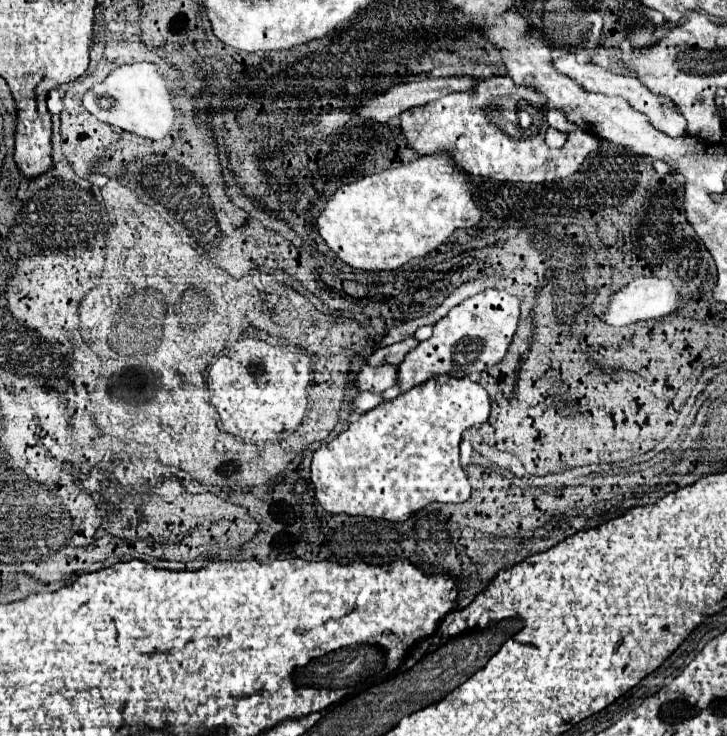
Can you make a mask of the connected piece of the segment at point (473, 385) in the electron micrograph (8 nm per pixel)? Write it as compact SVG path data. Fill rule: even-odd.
M438 376L436 380L416 386L390 402L382 402L380 406L364 412L332 442L314 452L310 478L320 506L330 514L402 522L432 502L466 502L470 498L470 482L460 466L460 438L464 430L484 424L488 416L490 398L484 388L470 378L458 380L450 376Z

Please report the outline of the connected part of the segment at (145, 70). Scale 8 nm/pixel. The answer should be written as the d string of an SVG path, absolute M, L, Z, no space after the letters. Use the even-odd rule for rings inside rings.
M140 62L112 70L104 82L96 84L84 94L82 106L92 116L118 130L134 132L150 140L162 140L174 128L174 116L176 116L172 96L164 94L170 94L168 80L158 72L158 66L150 62Z

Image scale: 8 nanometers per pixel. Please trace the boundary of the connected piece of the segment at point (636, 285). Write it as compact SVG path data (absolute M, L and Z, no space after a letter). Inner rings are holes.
M636 278L610 298L606 312L600 316L600 320L610 324L610 326L628 326L628 324L634 324L640 320L662 318L662 316L672 314L680 306L680 300L682 300L682 294L678 294L678 290L674 288L674 284L670 280Z

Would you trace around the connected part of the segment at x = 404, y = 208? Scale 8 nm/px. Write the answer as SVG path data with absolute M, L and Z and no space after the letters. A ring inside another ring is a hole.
M446 150L420 156L416 162L392 166L368 178L360 178L334 192L324 212L316 218L316 230L336 256L356 270L398 270L412 258L422 258L436 250L460 228L472 228L482 220L482 212L472 200L472 184Z

